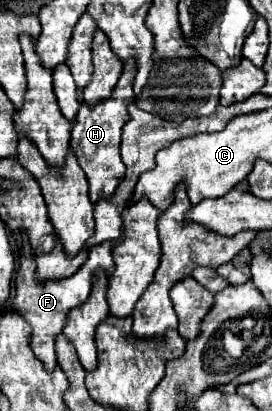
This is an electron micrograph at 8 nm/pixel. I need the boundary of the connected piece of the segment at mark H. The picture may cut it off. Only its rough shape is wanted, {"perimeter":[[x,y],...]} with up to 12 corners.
{"perimeter":[[136,60],[110,94],[82,104],[70,146],[92,202],[124,178],[120,134],[128,122]]}

